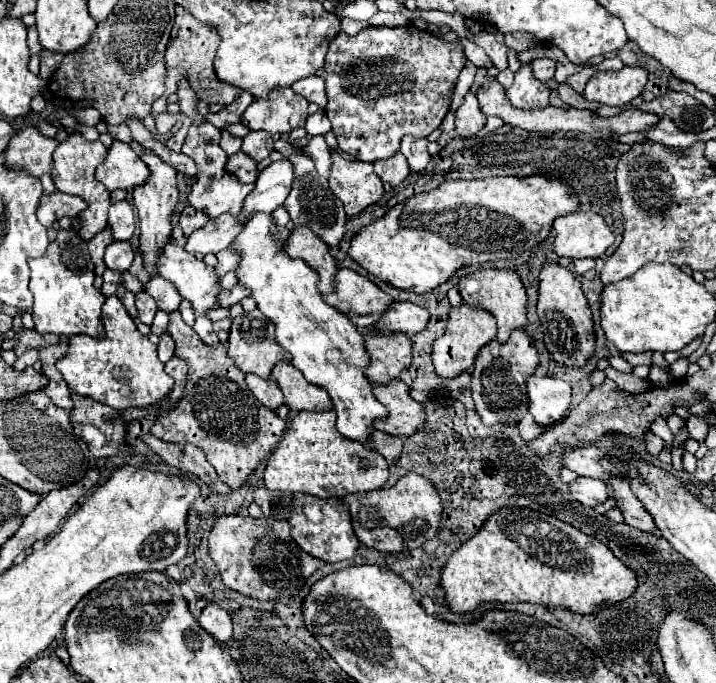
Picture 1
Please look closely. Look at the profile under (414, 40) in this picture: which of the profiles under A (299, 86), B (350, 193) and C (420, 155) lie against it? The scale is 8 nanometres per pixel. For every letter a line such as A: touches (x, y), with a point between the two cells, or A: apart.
A: touches (324, 88)
B: touches (361, 160)
C: touches (412, 136)

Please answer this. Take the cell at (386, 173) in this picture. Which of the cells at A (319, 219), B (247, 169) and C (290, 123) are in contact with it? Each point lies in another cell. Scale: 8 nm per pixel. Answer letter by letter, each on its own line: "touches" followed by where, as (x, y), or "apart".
A: apart
B: apart
C: apart

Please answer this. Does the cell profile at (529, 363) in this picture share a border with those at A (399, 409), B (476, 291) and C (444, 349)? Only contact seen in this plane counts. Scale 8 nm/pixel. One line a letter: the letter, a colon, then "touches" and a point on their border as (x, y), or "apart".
A: apart
B: touches (509, 335)
C: touches (477, 354)

